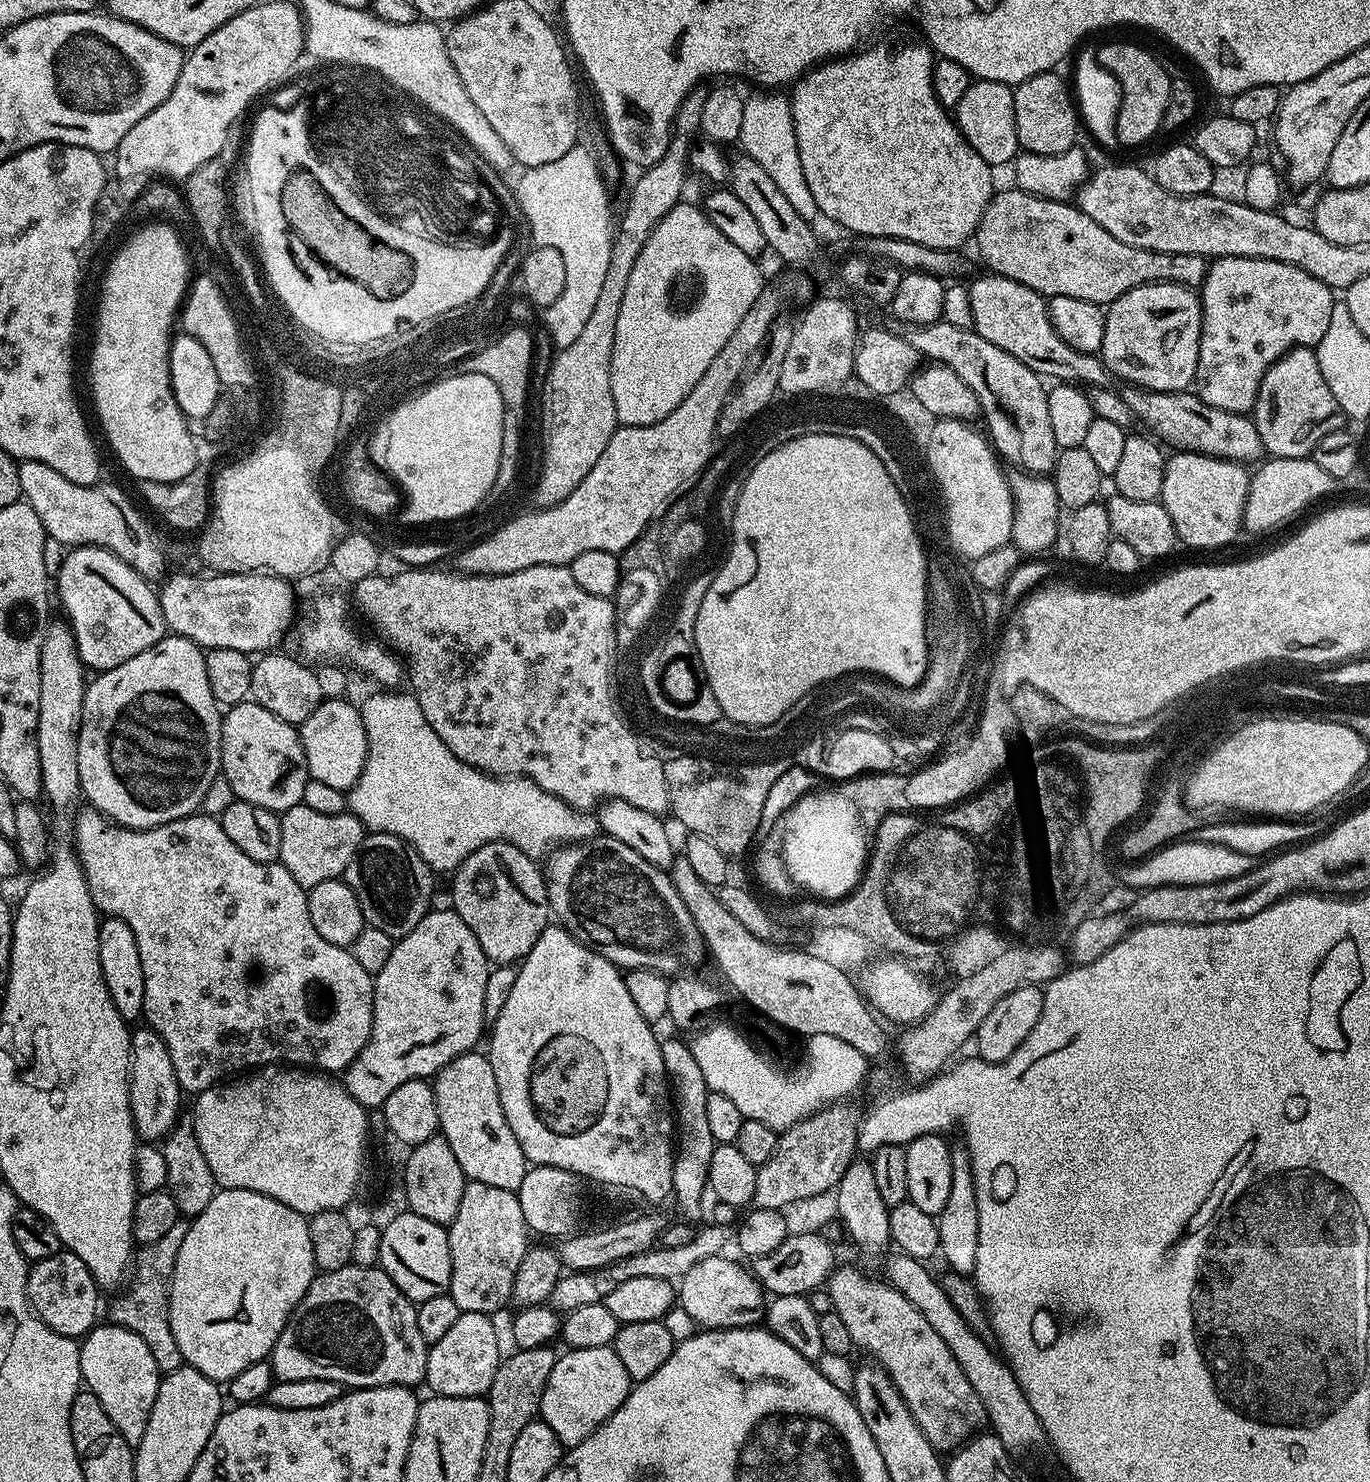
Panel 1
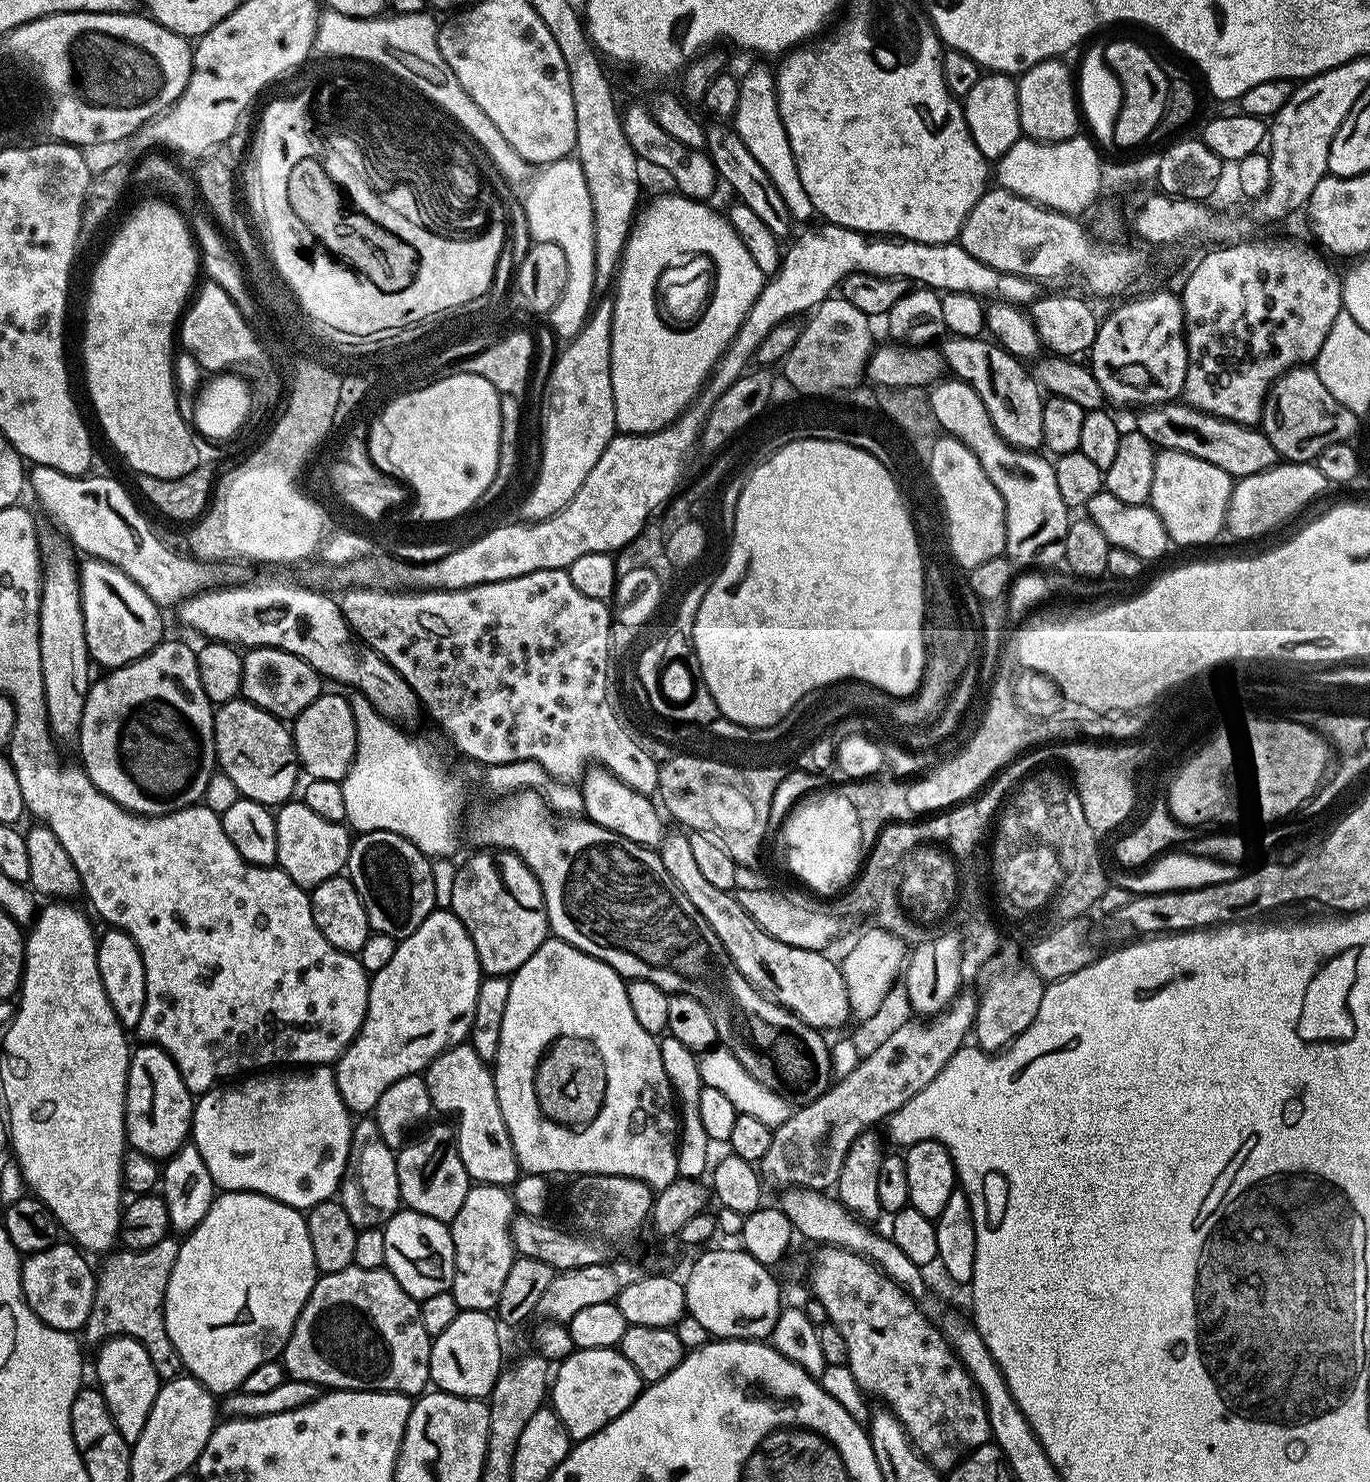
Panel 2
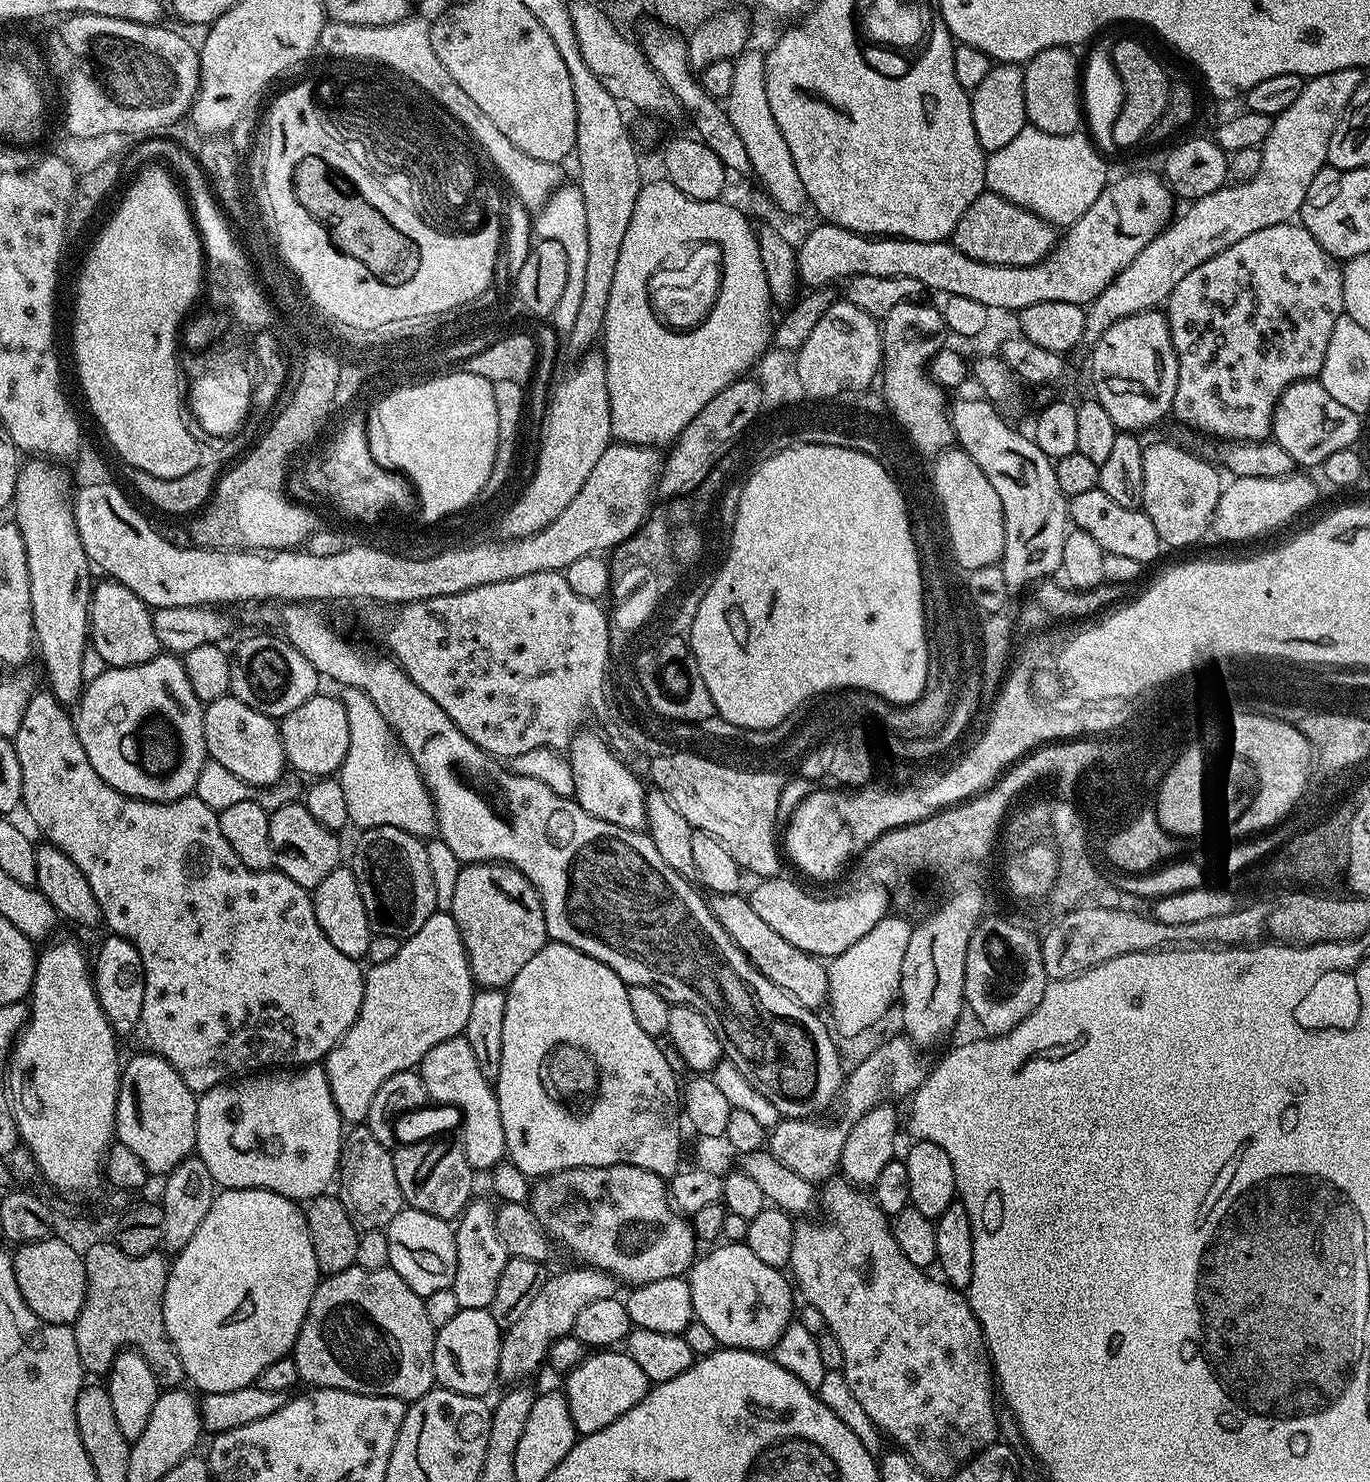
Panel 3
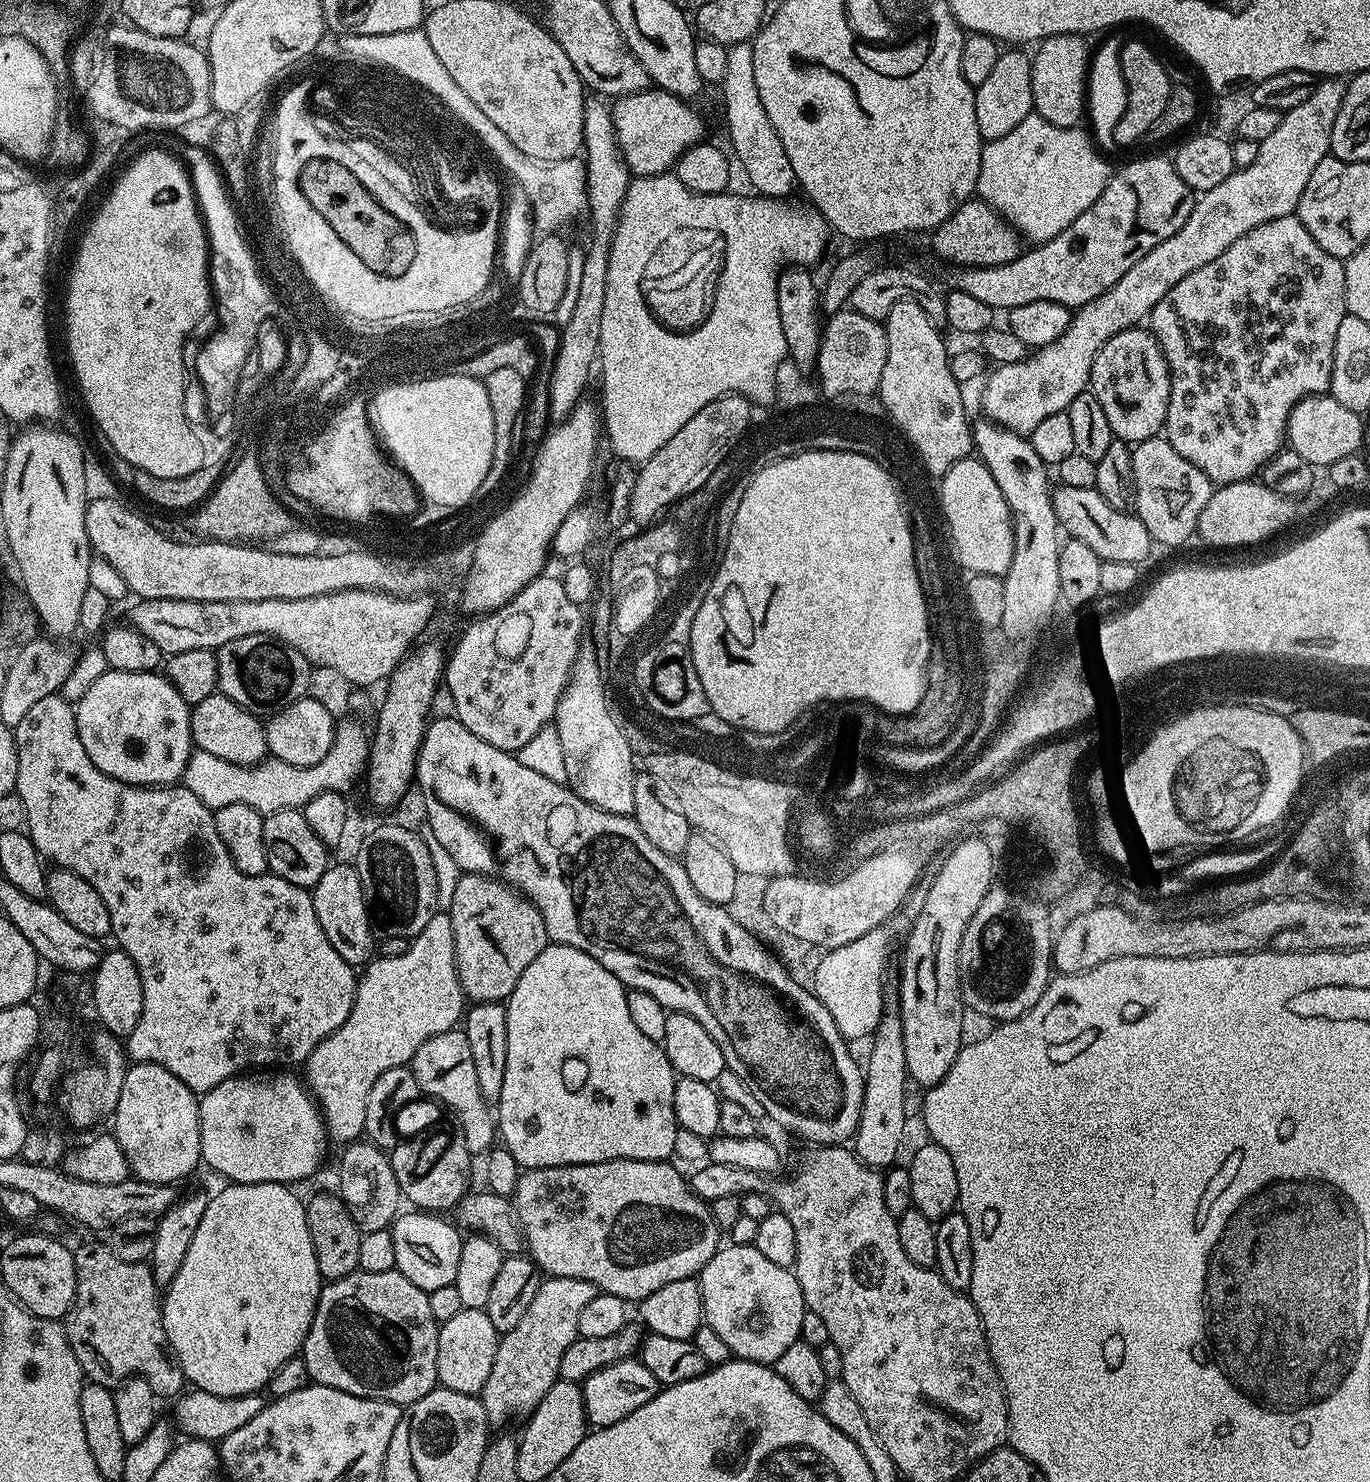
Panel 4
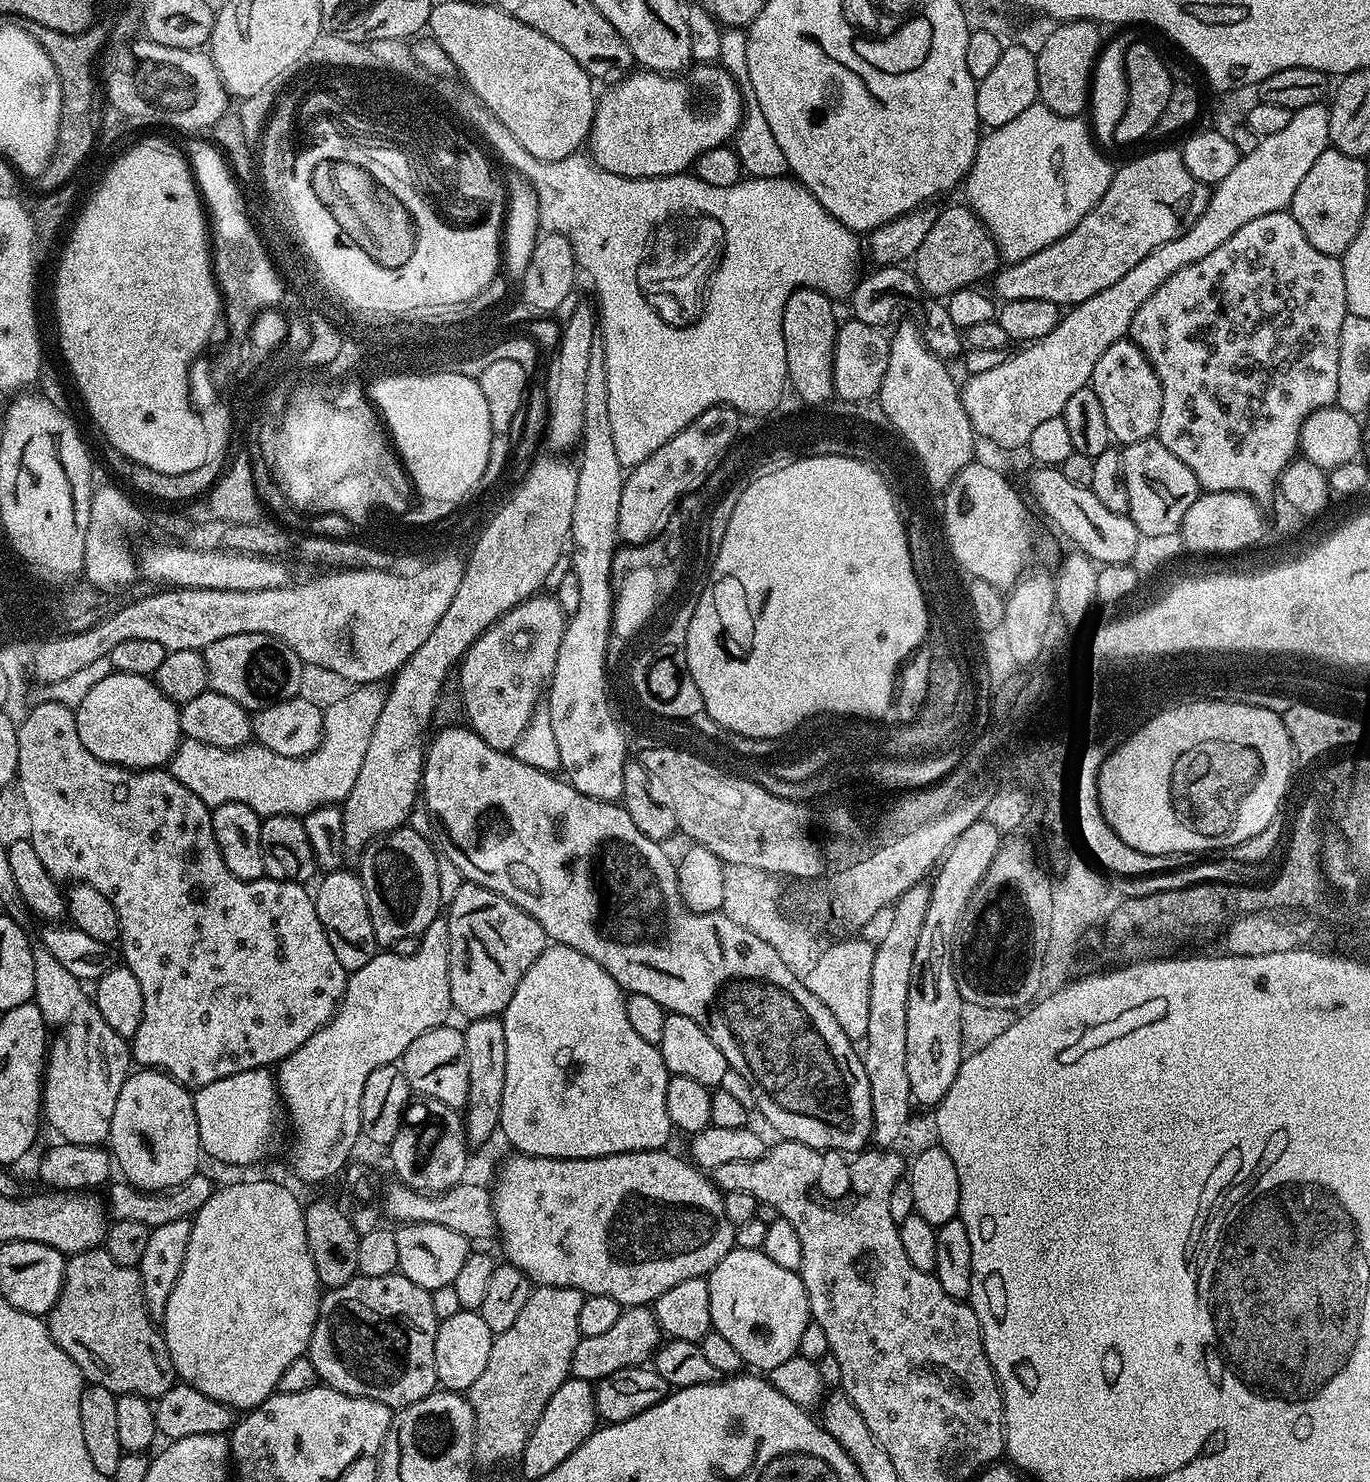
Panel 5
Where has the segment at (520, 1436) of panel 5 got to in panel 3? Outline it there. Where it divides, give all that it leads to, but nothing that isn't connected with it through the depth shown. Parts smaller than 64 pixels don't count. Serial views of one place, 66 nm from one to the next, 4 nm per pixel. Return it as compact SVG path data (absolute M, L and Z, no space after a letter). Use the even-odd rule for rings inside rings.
M572 1266L569 1272L549 1275L548 1280L538 1290L534 1302L522 1313L522 1318L514 1322L503 1333L500 1341L500 1357L498 1358L498 1376L501 1381L524 1382L541 1367L545 1367L550 1346L558 1338L569 1335L574 1326L574 1318L578 1318L578 1310L598 1298L616 1296L618 1281L609 1272L591 1266Z

